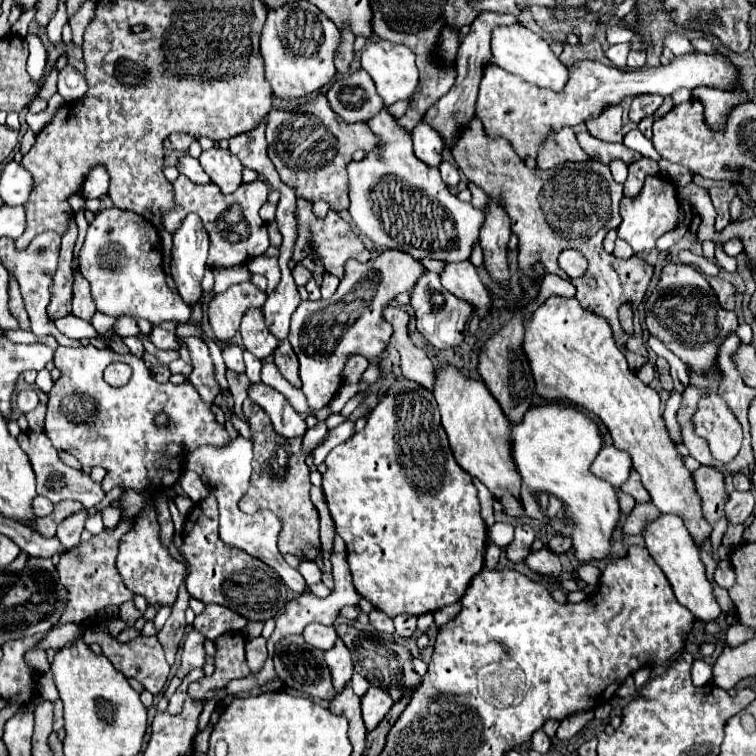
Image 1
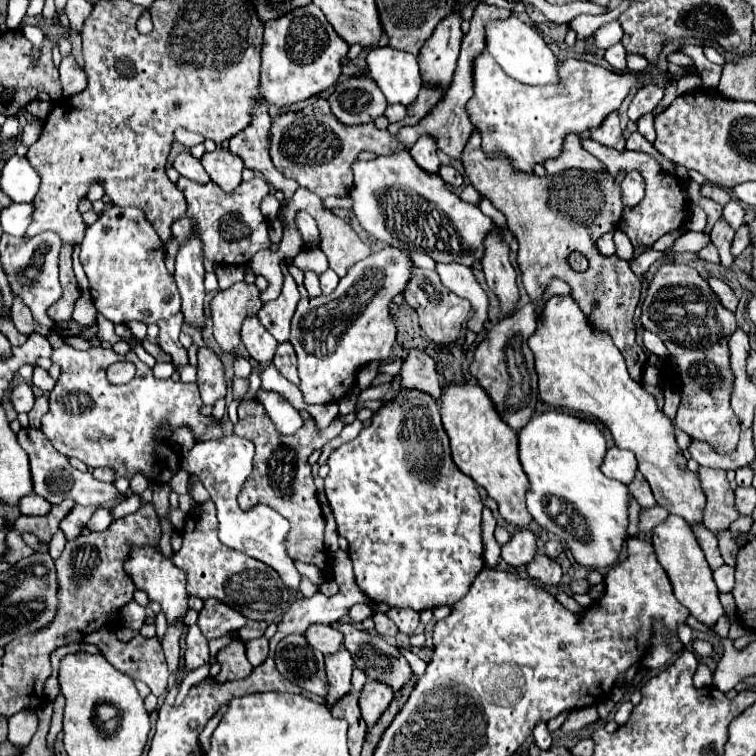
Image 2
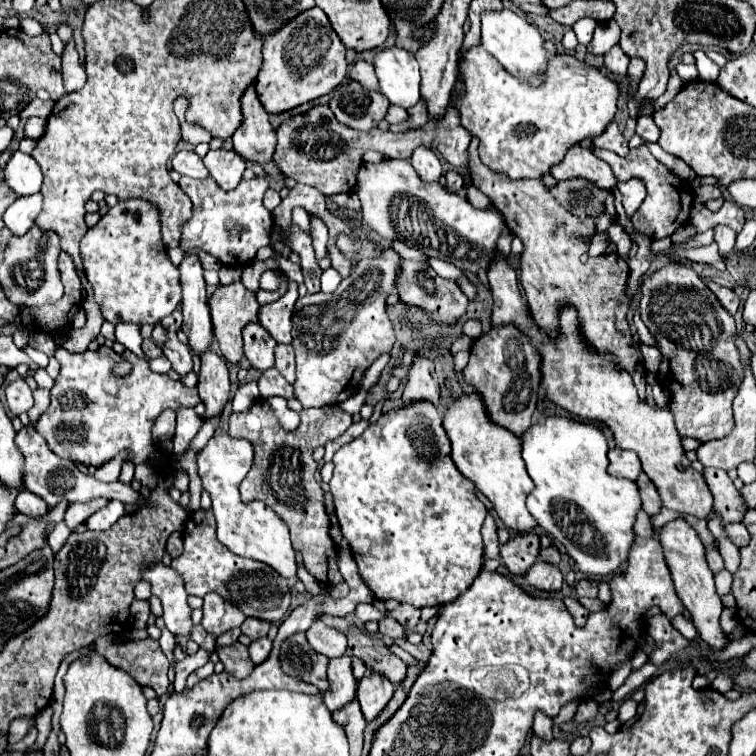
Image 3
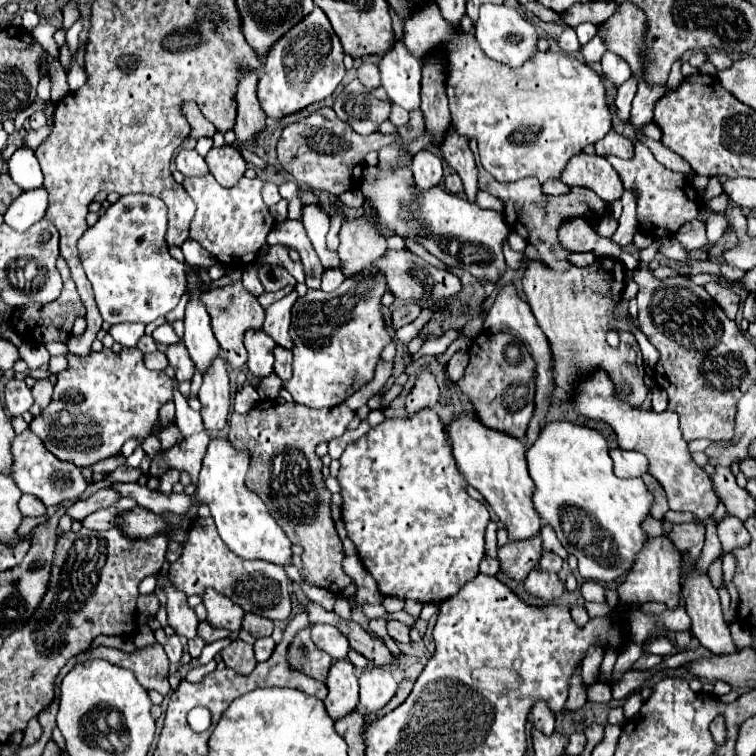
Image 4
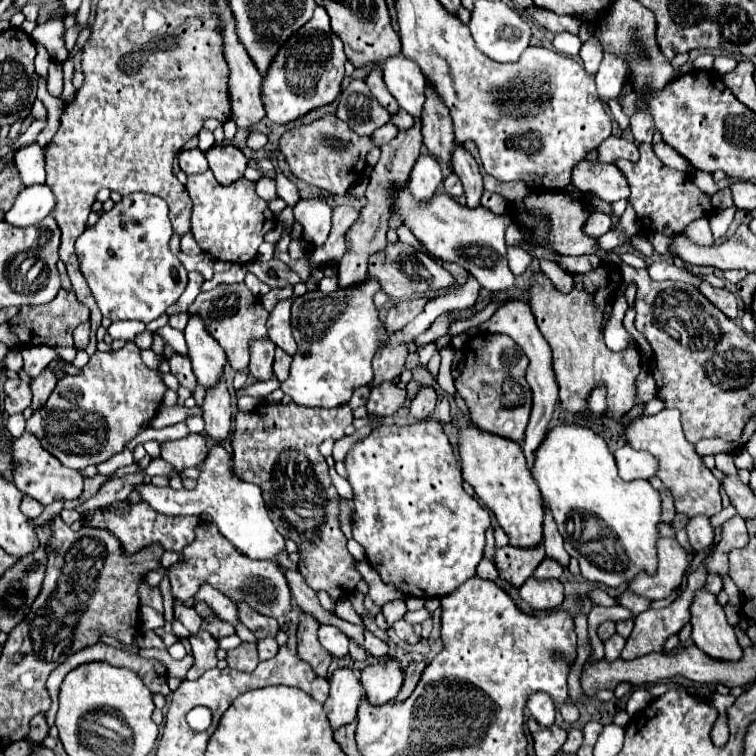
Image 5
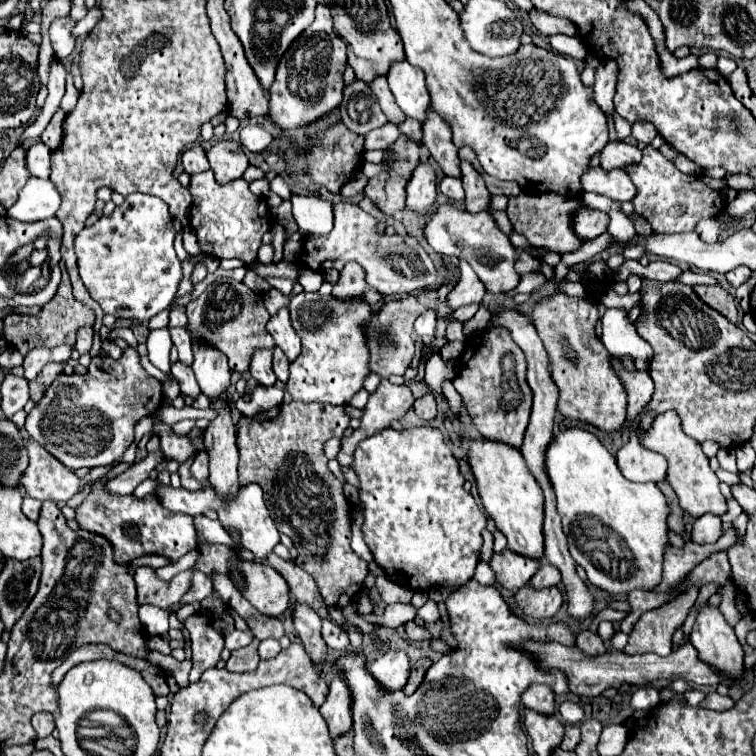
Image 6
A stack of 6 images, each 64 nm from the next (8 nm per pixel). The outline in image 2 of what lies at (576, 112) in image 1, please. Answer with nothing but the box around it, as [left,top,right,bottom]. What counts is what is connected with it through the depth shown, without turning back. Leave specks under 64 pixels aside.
[468,52,700,172]

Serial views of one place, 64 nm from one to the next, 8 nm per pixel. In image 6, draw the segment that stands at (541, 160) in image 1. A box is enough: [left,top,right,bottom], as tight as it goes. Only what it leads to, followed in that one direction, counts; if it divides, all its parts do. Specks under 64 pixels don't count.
[580,166,634,202]

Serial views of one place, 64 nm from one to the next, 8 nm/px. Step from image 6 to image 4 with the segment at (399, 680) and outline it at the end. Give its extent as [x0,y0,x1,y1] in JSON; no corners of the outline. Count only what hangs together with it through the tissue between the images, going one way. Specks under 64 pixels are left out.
[358,668,398,716]

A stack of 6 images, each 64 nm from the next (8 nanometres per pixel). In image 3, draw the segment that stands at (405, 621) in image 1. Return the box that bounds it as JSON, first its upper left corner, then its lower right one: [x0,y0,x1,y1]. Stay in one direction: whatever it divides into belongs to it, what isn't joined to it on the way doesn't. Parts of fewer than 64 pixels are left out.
[386,604,420,630]

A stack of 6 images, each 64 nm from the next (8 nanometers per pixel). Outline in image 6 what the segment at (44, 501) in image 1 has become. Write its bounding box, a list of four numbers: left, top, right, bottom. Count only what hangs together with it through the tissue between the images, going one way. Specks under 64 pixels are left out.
[22,496,40,520]

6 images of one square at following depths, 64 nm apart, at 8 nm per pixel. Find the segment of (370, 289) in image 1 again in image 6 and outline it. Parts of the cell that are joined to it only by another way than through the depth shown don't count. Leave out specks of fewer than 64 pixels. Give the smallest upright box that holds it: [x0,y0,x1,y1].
[286,292,372,404]

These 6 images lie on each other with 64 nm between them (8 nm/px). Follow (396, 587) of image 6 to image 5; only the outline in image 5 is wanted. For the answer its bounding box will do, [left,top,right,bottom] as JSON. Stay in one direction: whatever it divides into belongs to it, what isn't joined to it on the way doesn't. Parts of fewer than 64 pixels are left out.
[354,560,406,606]

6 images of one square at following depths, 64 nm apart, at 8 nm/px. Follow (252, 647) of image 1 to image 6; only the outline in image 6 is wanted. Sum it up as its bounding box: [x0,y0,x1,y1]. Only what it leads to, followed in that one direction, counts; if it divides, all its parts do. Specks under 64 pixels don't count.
[258,638,280,660]

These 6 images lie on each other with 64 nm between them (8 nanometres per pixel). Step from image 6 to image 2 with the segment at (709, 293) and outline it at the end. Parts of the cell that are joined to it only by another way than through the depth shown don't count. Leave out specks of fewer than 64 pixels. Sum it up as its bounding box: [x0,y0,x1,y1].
[708,278,738,312]

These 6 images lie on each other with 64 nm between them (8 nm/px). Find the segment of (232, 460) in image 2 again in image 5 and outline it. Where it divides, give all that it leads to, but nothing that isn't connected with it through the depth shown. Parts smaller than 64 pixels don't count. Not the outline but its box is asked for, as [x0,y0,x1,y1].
[134,444,284,560]

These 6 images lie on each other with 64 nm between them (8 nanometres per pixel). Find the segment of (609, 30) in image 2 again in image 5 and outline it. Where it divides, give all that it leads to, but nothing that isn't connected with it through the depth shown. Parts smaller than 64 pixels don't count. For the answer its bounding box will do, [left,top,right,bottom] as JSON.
[580,38,602,74]

